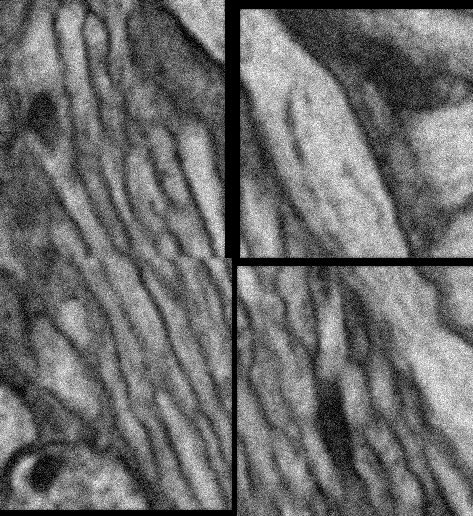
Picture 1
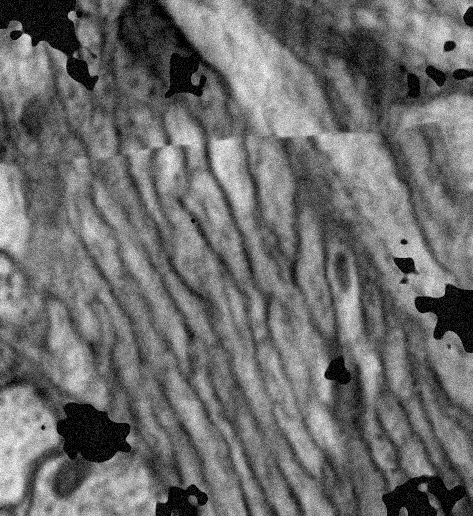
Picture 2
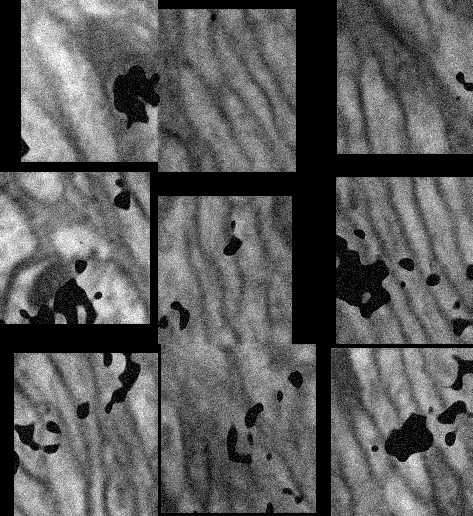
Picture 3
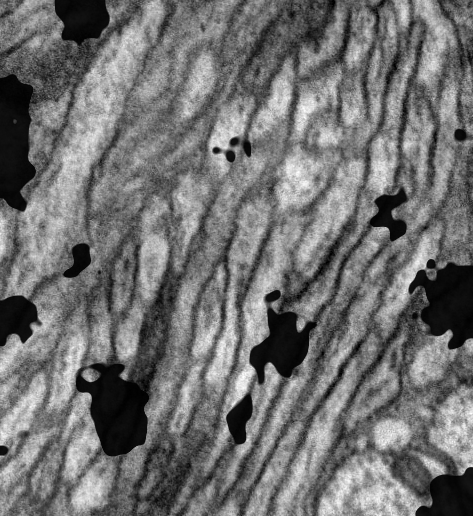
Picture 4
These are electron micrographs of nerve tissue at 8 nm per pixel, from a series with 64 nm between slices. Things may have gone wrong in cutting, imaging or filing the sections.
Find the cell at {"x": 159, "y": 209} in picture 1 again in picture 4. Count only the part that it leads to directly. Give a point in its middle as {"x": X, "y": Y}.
{"x": 323, "y": 134}

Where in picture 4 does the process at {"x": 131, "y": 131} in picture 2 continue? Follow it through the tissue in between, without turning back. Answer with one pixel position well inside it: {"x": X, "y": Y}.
{"x": 314, "y": 96}

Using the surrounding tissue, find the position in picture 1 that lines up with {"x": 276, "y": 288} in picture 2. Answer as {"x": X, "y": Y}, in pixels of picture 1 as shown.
{"x": 258, "y": 297}

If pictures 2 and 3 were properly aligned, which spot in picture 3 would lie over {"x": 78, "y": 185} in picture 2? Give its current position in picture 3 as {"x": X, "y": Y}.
{"x": 198, "y": 24}

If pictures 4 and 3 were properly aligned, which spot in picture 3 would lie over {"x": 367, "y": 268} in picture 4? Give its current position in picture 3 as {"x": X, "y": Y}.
{"x": 243, "y": 105}

